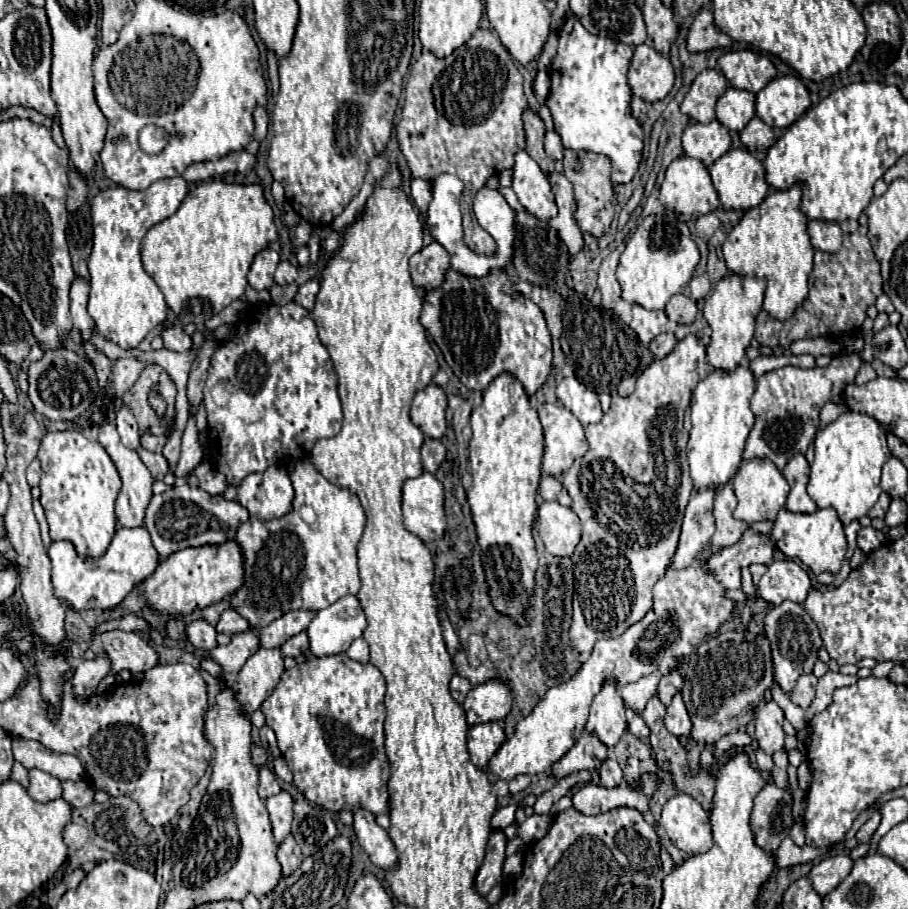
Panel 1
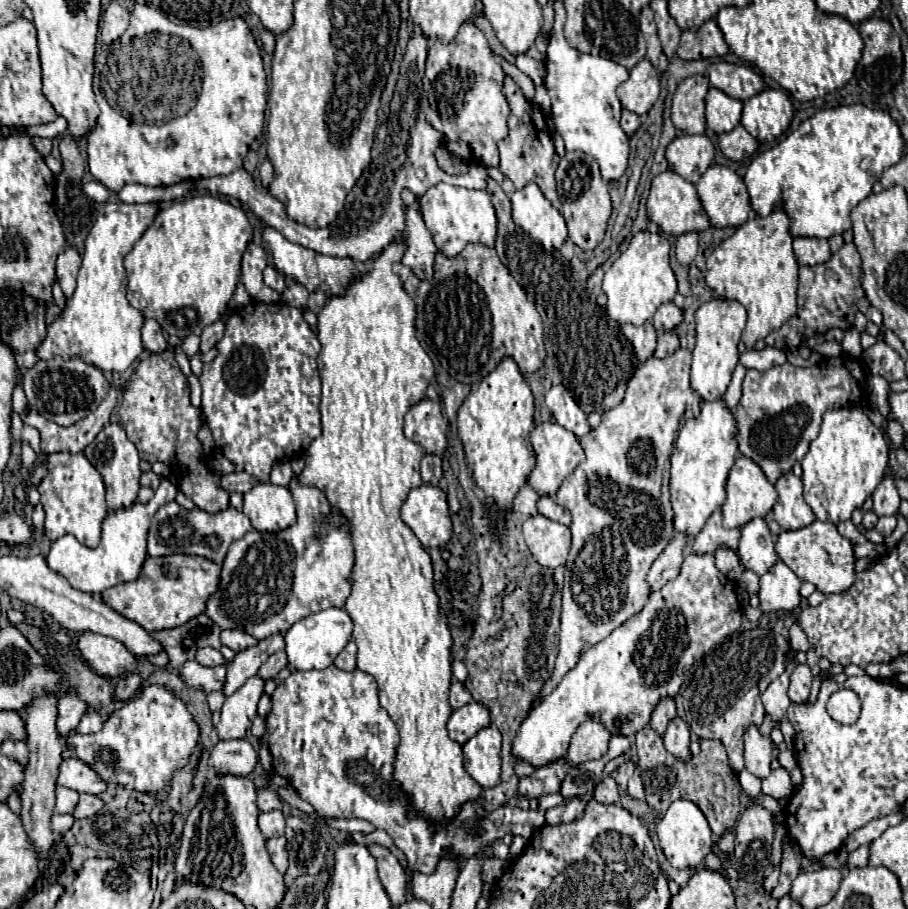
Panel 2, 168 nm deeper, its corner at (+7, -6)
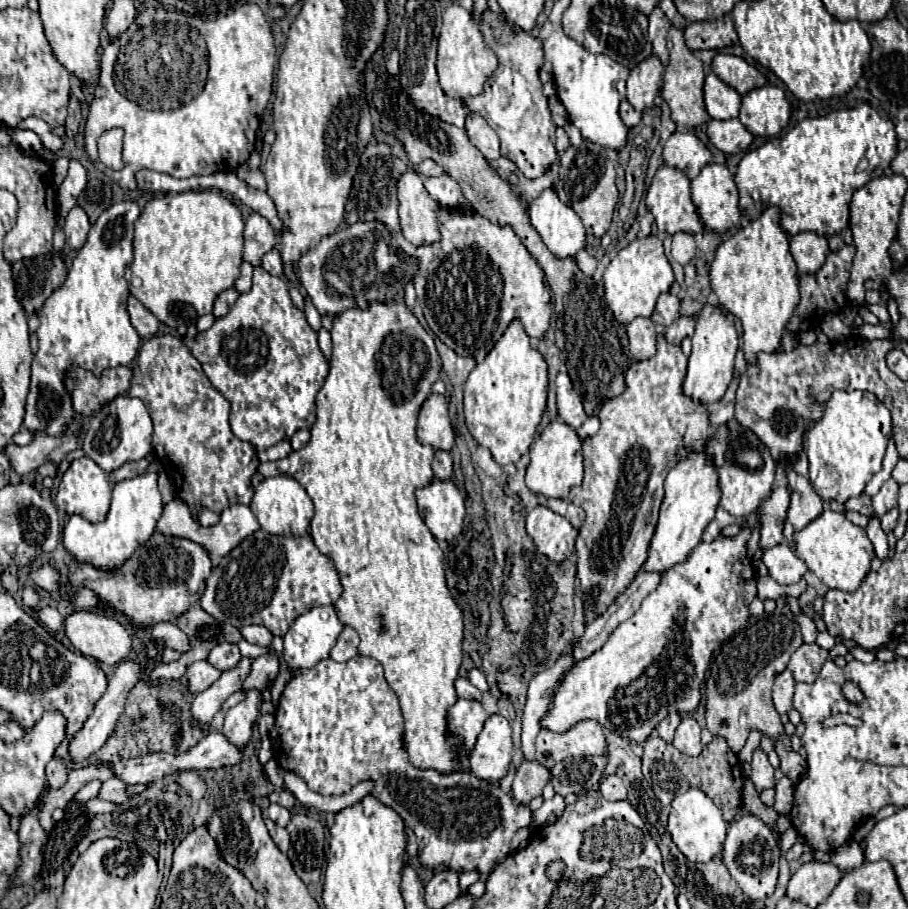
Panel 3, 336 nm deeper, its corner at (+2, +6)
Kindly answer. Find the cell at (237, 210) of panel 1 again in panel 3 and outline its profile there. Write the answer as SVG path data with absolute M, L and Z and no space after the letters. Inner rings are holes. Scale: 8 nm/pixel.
M205 189L167 193L163 199L151 199L145 205L141 217L135 221L135 257L125 269L131 295L137 297L161 323L169 327L189 327L197 323L199 317L211 313L217 295L233 287L235 279L239 277L243 255L243 227L245 221L241 209L219 191Z

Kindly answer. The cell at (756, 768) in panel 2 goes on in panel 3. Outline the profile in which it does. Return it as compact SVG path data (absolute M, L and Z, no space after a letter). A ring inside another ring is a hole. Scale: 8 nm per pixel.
M757 747L757 749L753 751L751 767L753 767L751 781L755 783L755 789L757 789L757 791L763 791L763 789L775 785L775 769L771 767L771 763L769 763L769 759L767 759L767 753L765 753L761 747Z

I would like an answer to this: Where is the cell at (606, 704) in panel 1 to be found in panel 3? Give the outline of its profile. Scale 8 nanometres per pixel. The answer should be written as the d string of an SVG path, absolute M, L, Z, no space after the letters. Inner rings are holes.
M585 719L571 727L565 735L557 735L551 731L541 731L535 741L535 759L545 767L555 767L559 761L577 755L603 755L607 751L607 741L603 727Z

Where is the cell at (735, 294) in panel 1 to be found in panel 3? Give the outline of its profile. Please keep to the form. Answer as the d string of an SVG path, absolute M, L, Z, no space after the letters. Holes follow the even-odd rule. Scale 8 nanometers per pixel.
M705 305L703 311L699 313L699 319L695 323L695 333L693 333L693 351L689 355L689 367L687 367L687 377L683 383L685 395L701 401L703 405L713 403L723 397L727 391L731 377L733 377L733 363L735 363L735 353L737 353L737 343L739 335L735 325L727 319L725 309L721 305Z

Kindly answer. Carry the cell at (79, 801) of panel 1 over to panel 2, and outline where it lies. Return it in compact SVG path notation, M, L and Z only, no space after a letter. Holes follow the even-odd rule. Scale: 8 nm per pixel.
M82 793L80 795L80 801L78 801L78 807L74 811L74 817L76 819L84 819L84 817L92 817L96 815L96 811L100 811L104 807L104 801L98 797L98 795L86 795Z

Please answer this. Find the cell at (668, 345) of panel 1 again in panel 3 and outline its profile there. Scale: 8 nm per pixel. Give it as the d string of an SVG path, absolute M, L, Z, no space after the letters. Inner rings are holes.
M679 317L675 319L667 329L665 329L665 339L671 345L681 345L681 341L689 335L693 335L693 325L695 319L693 317Z

